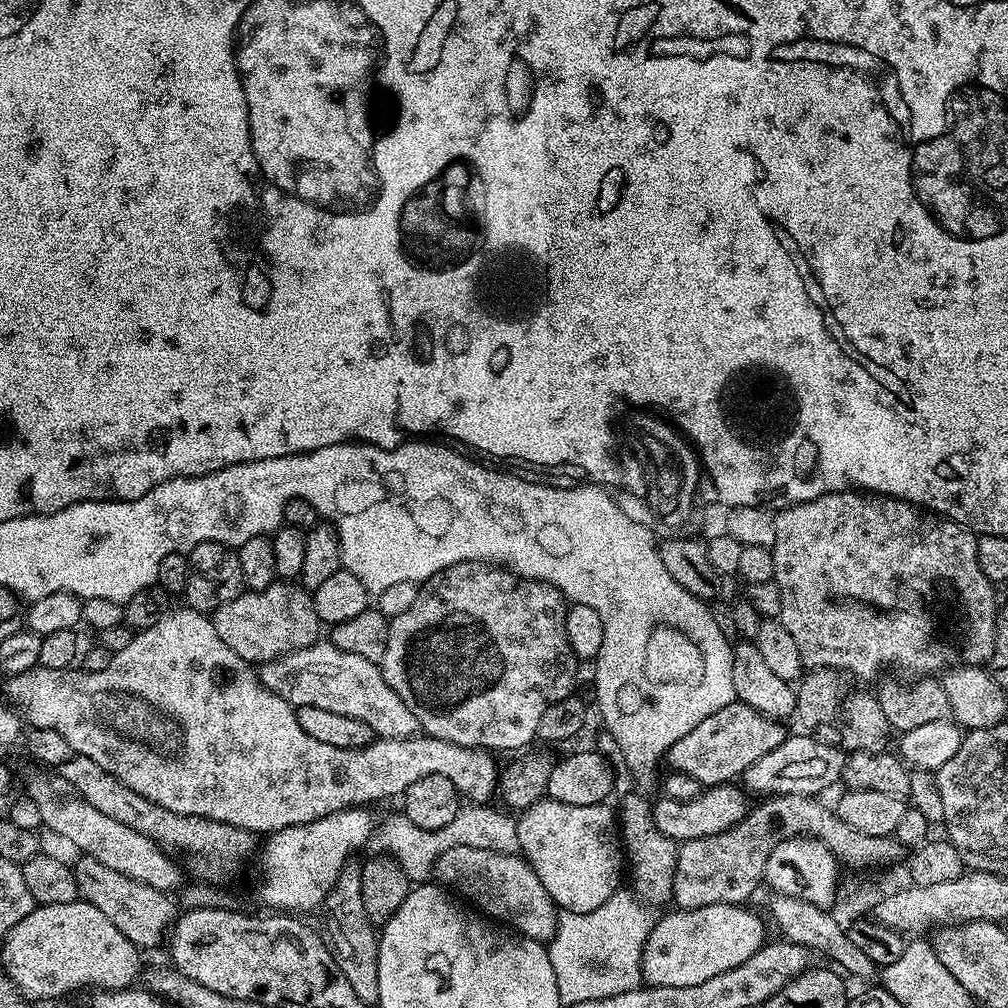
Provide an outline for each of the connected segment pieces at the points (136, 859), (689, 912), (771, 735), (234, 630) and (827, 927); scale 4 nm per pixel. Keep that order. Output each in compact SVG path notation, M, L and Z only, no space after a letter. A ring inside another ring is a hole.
M40 770L37 776L28 780L26 794L38 802L38 810L42 813L42 825L49 828L56 836L61 836L68 844L73 844L85 856L93 856L102 866L110 866L110 870L118 870L118 874L126 874L126 878L134 878L146 882L146 886L154 886L169 894L175 893L180 884L180 868L171 860L169 853L161 848L146 834L138 834L138 830L130 830L130 826L122 826L118 818L110 818L102 814L95 806L90 806L70 782L56 770Z
M715 904L672 910L669 916L661 915L652 927L640 971L649 985L658 988L698 986L698 982L706 982L717 974L726 974L726 970L742 966L742 962L753 956L764 943L764 924L748 906Z
M734 702L730 706L722 706L718 714L710 714L710 718L698 722L690 734L678 738L678 742L670 746L666 764L673 772L690 774L690 778L702 786L730 784L743 777L744 771L754 766L762 754L770 754L770 750L782 746L786 739L783 726L779 719L763 716L746 704Z
M277 582L261 592L245 590L234 602L226 602L226 606L211 613L211 618L218 638L222 638L238 658L253 666L267 664L321 639L322 622L314 610L309 589L296 582Z
M779 894L771 897L773 900L768 904L768 912L772 915L774 923L780 927L783 939L789 940L792 944L797 944L803 948L811 950L813 953L825 952L833 965L839 966L849 977L857 976L860 980L875 981L878 976L878 966L854 942L850 942L845 925L840 925L831 915L831 911L818 908L808 902L802 902L800 898L793 896L782 896Z

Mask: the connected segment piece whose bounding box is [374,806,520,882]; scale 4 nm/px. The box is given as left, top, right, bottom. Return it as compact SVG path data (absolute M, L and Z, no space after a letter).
M464 806L459 814L446 826L431 832L422 830L410 822L410 818L403 814L388 816L384 821L379 821L374 832L375 843L380 843L379 851L383 855L391 856L397 860L409 880L413 882L424 882L433 875L436 859L446 850L454 846L474 846L478 850L494 850L495 852L506 852L516 854L520 852L518 830L516 820L508 817L505 811L492 808L493 806Z

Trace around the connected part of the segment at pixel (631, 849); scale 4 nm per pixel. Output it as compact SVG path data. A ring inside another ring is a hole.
M628 796L618 807L618 831L626 857L627 867L632 868L631 891L639 896L645 904L669 903L674 890L674 870L676 869L677 841L666 838L654 826L652 804L644 796Z

